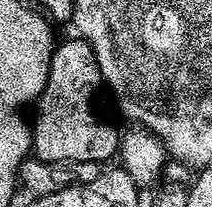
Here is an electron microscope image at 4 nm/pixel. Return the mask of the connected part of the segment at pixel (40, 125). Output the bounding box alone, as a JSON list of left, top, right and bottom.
[33,35,120,163]

